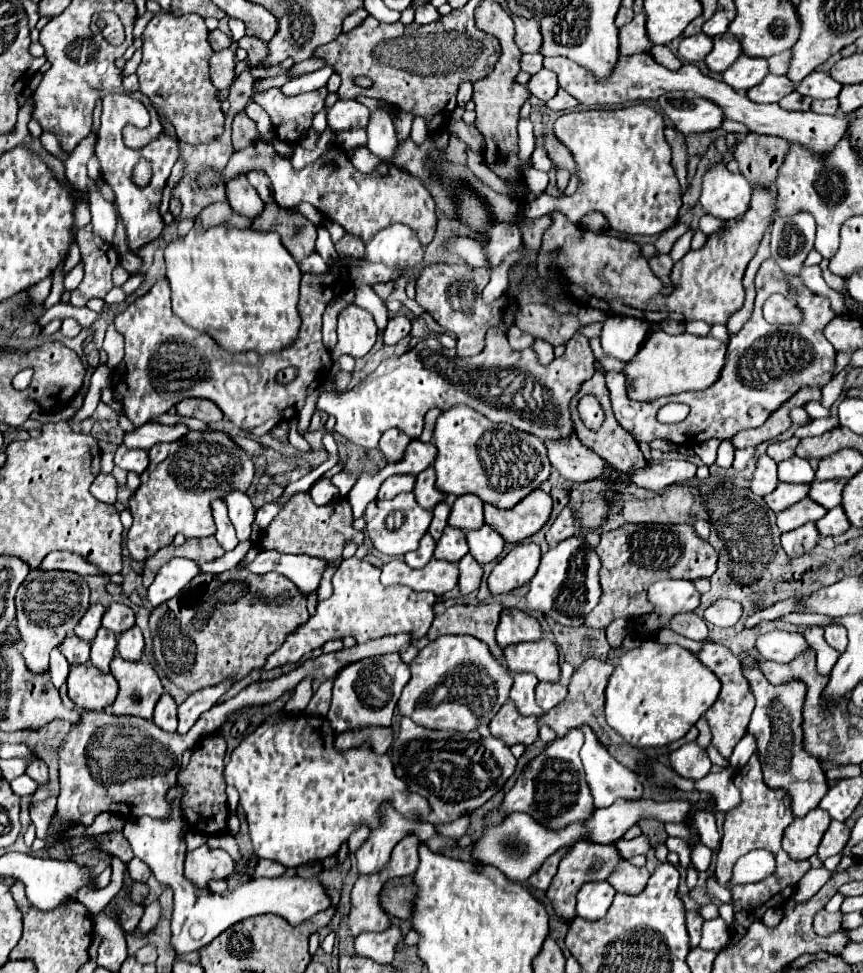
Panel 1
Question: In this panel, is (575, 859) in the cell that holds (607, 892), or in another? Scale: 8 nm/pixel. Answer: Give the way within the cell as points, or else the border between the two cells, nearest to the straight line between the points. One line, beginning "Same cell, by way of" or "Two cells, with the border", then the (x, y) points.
Two cells, with the border (577, 917), (577, 912), (575, 909), (576, 894), (580, 891), (580, 888), (582, 888), (584, 884), (587, 884), (591, 881), (607, 880)

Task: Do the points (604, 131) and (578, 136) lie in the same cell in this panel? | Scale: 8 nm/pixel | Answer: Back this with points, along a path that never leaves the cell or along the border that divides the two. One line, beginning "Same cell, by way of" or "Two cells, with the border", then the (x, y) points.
Same cell, by way of (591, 138)

